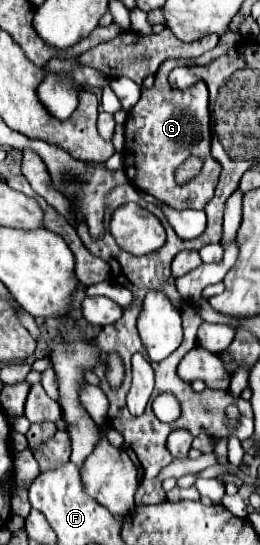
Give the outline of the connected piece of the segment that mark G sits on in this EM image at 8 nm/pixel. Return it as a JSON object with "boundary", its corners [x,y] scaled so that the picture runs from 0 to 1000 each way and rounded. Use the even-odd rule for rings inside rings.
{"boundary":[[[877,57],[823,94],[785,97],[762,108],[646,108],[615,119],[600,134],[592,160],[546,163],[538,185],[515,193],[515,226],[508,200],[477,226],[477,317],[523,347],[592,358],[615,369],[638,369],[677,387],[700,383],[785,383],[792,372],[823,361],[823,347],[846,325],[846,299],[808,288],[808,204],[800,204],[800,163],[785,149],[762,149],[746,160],[715,167],[654,163],[646,134],[685,119],[800,119],[831,105],[862,101],[885,86],[923,75],[915,61]],[[715,284],[769,284],[785,292],[785,310],[762,325],[746,325],[715,339],[685,339],[669,328],[677,306],[715,292]]]}

